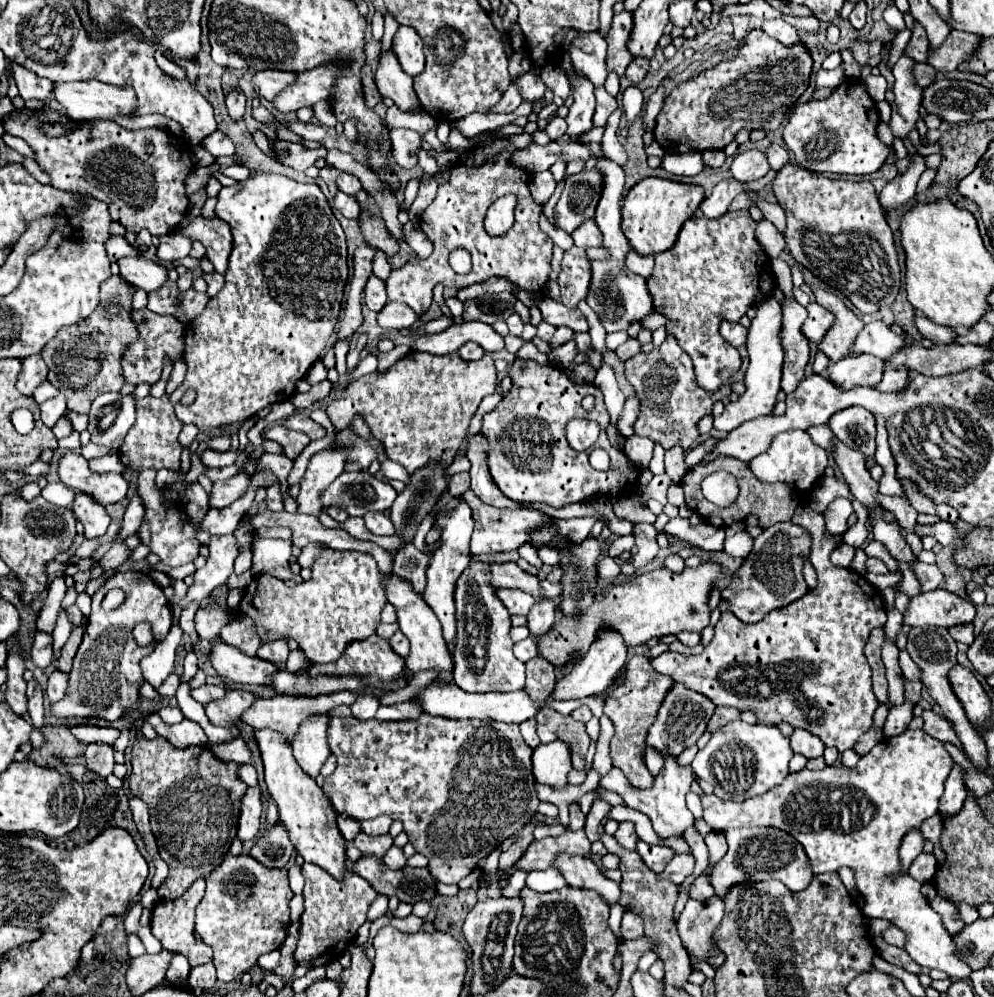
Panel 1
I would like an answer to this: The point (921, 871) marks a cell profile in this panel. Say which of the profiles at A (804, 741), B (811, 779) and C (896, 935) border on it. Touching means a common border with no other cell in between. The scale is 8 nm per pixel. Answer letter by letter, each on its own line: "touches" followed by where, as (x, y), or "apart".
A: apart
B: touches (914, 878)
C: apart

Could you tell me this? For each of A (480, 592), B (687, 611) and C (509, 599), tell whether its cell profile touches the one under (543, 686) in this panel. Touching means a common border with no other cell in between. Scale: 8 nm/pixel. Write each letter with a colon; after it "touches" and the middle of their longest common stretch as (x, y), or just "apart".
A: touches (524, 675)
B: touches (548, 660)
C: apart

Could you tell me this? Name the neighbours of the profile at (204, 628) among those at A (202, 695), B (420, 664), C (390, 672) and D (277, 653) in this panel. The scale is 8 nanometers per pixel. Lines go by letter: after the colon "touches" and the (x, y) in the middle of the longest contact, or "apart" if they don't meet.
A: apart
B: touches (384, 589)
C: touches (343, 650)
D: touches (275, 639)

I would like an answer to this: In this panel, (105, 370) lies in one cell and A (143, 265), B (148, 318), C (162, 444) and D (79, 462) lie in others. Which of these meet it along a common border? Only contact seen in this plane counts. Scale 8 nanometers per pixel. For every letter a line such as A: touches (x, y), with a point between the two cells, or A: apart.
A: touches (126, 280)
B: touches (129, 345)
C: apart
D: apart

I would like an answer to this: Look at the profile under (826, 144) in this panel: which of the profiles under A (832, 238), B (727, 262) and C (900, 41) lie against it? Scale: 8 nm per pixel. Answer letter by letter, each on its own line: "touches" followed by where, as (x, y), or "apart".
A: touches (808, 169)
B: apart
C: apart

